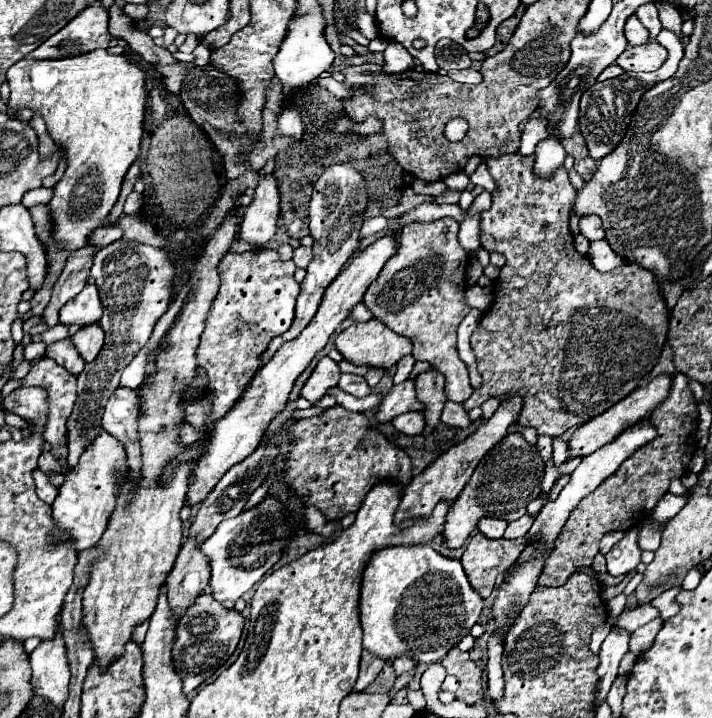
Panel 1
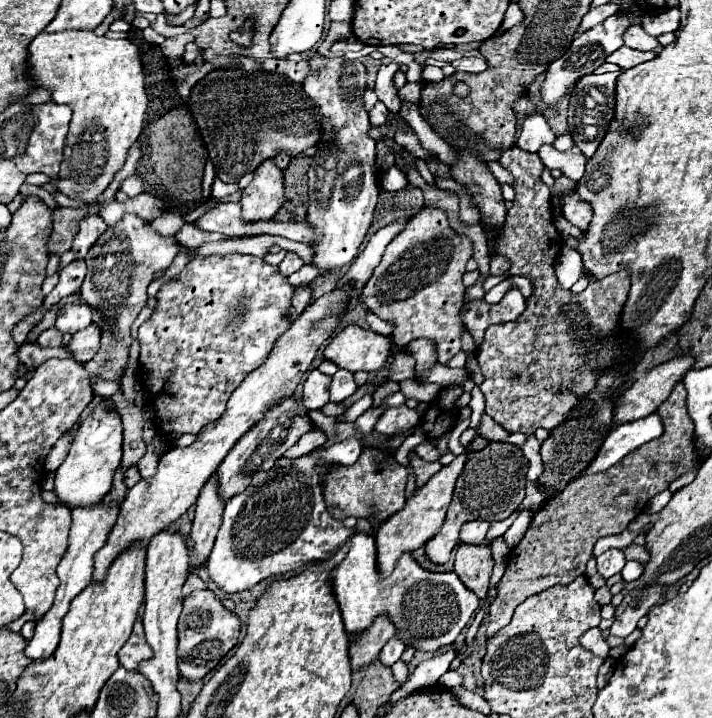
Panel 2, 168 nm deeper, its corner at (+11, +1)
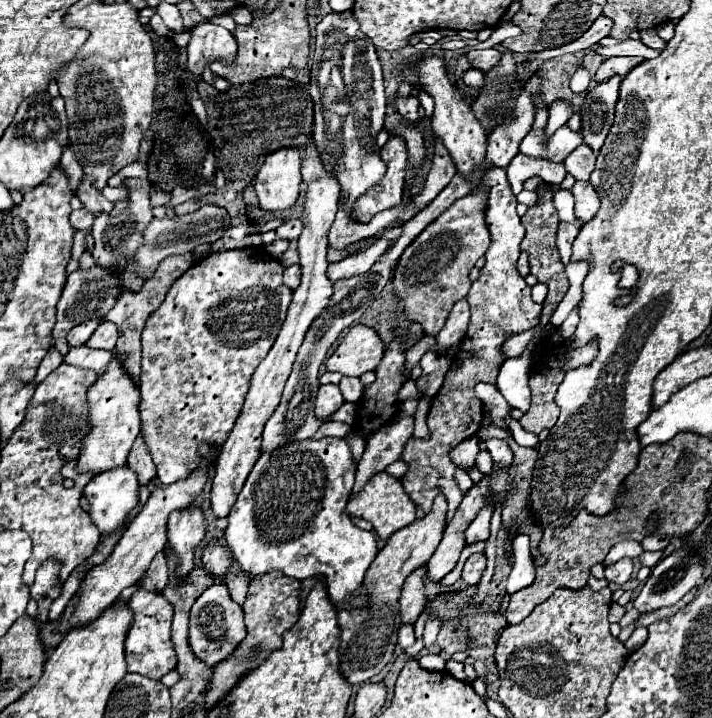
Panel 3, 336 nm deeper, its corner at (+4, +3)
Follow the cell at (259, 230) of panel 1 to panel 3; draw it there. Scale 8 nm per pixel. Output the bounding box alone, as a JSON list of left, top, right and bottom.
[255,147,301,209]

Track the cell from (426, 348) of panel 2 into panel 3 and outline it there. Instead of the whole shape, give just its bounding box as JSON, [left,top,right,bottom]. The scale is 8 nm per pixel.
[437,299,469,349]

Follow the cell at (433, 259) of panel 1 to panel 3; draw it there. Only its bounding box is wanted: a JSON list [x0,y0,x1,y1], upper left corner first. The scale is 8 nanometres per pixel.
[395,189,489,335]

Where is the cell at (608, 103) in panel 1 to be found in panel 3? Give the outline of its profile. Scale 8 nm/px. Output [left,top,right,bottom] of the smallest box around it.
[579,79,621,153]

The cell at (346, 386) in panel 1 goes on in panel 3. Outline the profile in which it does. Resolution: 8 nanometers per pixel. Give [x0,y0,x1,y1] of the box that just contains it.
[339,377,363,403]

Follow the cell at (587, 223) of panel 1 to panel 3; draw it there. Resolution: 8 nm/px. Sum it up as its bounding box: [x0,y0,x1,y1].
[571,181,599,223]

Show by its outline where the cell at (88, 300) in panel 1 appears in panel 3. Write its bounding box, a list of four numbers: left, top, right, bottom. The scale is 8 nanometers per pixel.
[67,319,99,347]

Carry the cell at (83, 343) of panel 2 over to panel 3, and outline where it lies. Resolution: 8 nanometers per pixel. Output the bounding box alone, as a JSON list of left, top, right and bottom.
[87,321,119,351]

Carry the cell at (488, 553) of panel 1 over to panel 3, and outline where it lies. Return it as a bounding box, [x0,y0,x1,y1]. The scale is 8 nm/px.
[463,553,487,587]

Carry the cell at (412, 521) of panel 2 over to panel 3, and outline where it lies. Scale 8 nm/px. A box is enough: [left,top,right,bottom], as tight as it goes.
[337,495,447,685]

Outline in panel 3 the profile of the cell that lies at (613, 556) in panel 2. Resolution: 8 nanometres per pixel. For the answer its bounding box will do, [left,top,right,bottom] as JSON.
[605,557,633,585]

